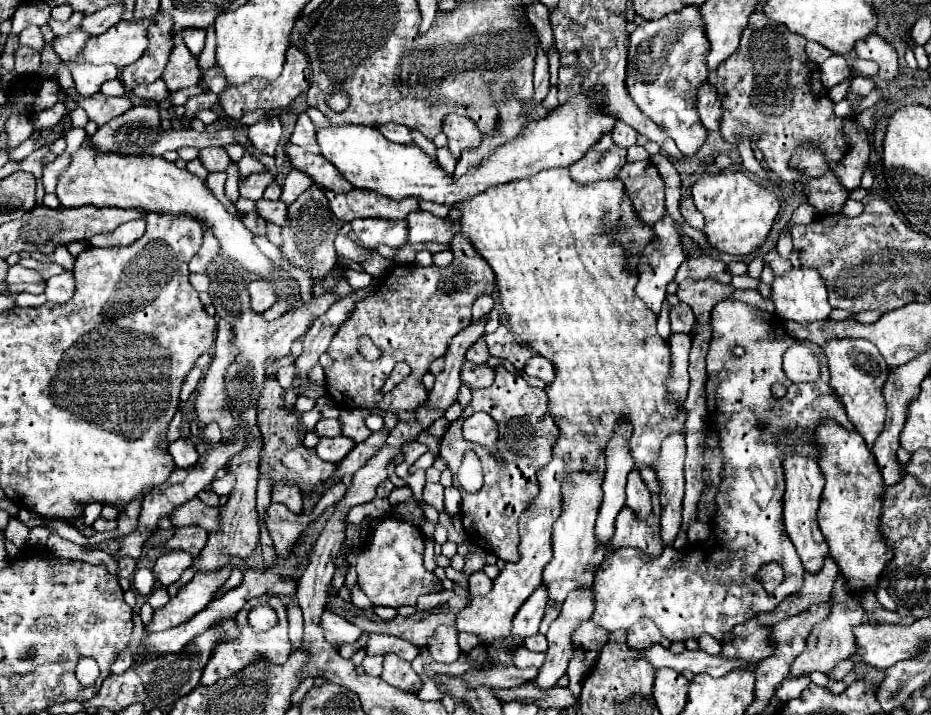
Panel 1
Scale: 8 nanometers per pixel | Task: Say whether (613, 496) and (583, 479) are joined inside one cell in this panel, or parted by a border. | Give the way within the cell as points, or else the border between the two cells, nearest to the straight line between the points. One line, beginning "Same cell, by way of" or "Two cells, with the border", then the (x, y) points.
Two cells, with the border (604, 456), (606, 471), (602, 484), (603, 500), (595, 523), (595, 535), (596, 540), (599, 542), (599, 547), (605, 551)

